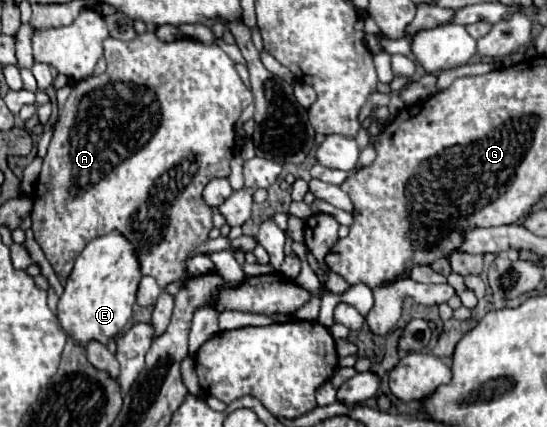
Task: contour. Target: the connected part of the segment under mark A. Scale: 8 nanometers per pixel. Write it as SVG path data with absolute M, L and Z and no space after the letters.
M145 31L143 35L137 35L133 41L119 41L119 39L107 37L103 47L105 47L107 71L97 77L85 79L71 91L59 115L59 121L55 125L55 133L53 133L49 151L45 155L43 171L39 175L39 183L37 183L35 197L33 197L33 211L31 211L33 227L31 229L47 261L51 263L55 273L61 277L67 277L71 273L75 259L79 257L79 253L85 249L85 245L91 239L107 235L109 231L117 229L135 243L143 275L155 277L159 287L165 289L169 283L179 281L185 275L189 253L209 239L209 231L213 223L211 223L211 207L203 201L203 189L211 179L229 175L229 161L233 157L233 145L235 145L235 123L241 111L253 101L253 93L241 83L231 57L217 45L203 45L201 41L193 41L193 39L179 39L173 43L165 43L155 35L155 31Z

